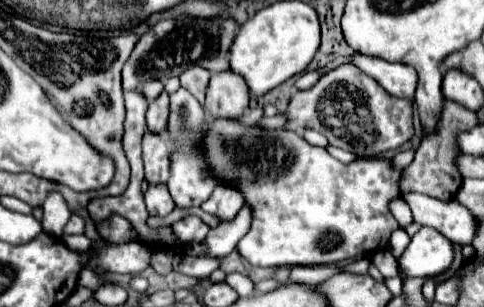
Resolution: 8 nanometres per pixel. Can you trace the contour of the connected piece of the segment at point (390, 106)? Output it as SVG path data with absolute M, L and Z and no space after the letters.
M341 64L327 72L309 90L297 90L289 102L287 116L287 130L313 128L327 136L331 146L349 150L357 158L373 158L381 152L395 150L413 136L411 100L393 98L353 64Z

